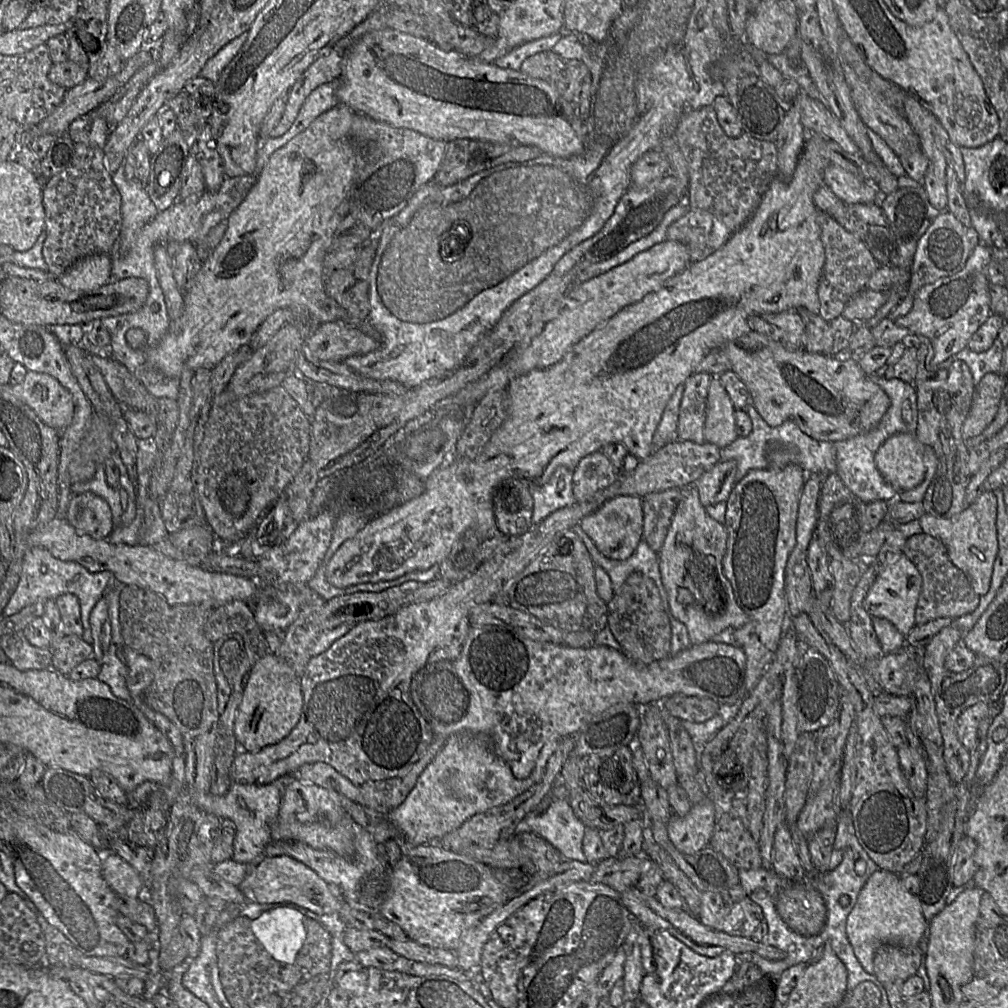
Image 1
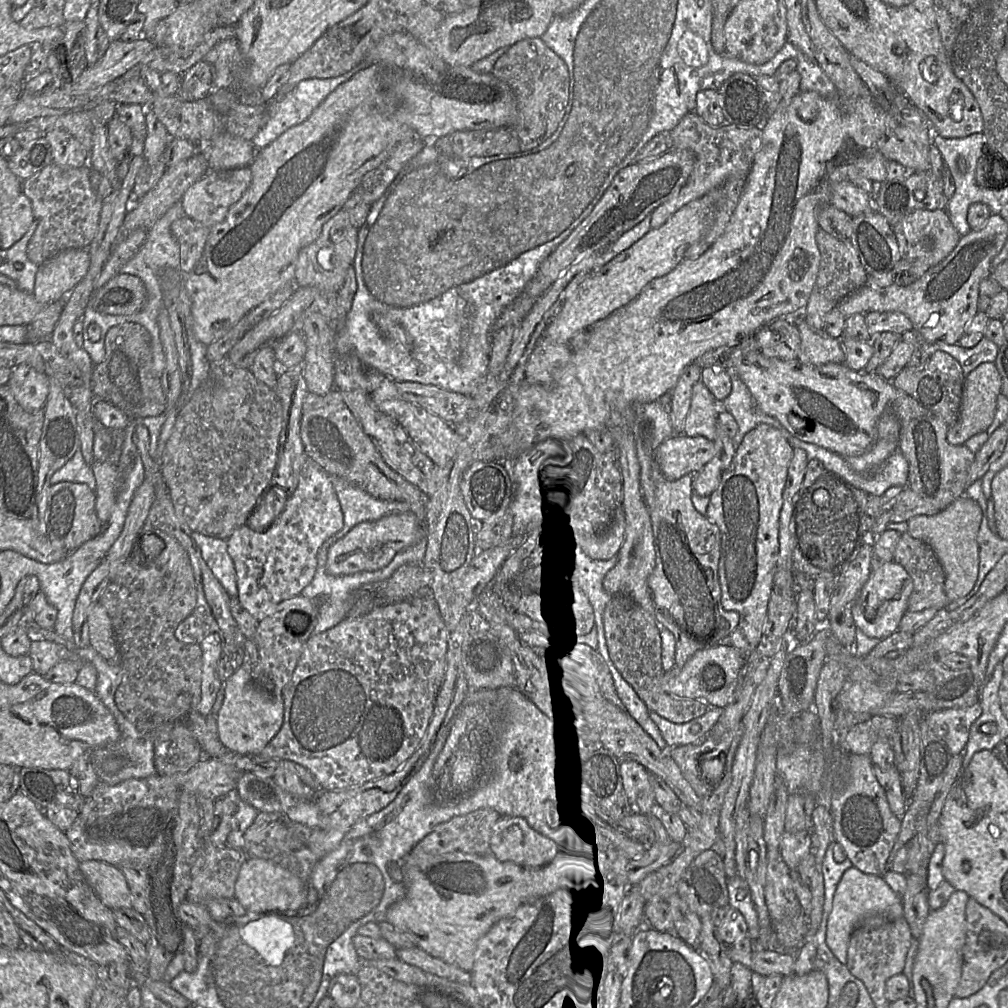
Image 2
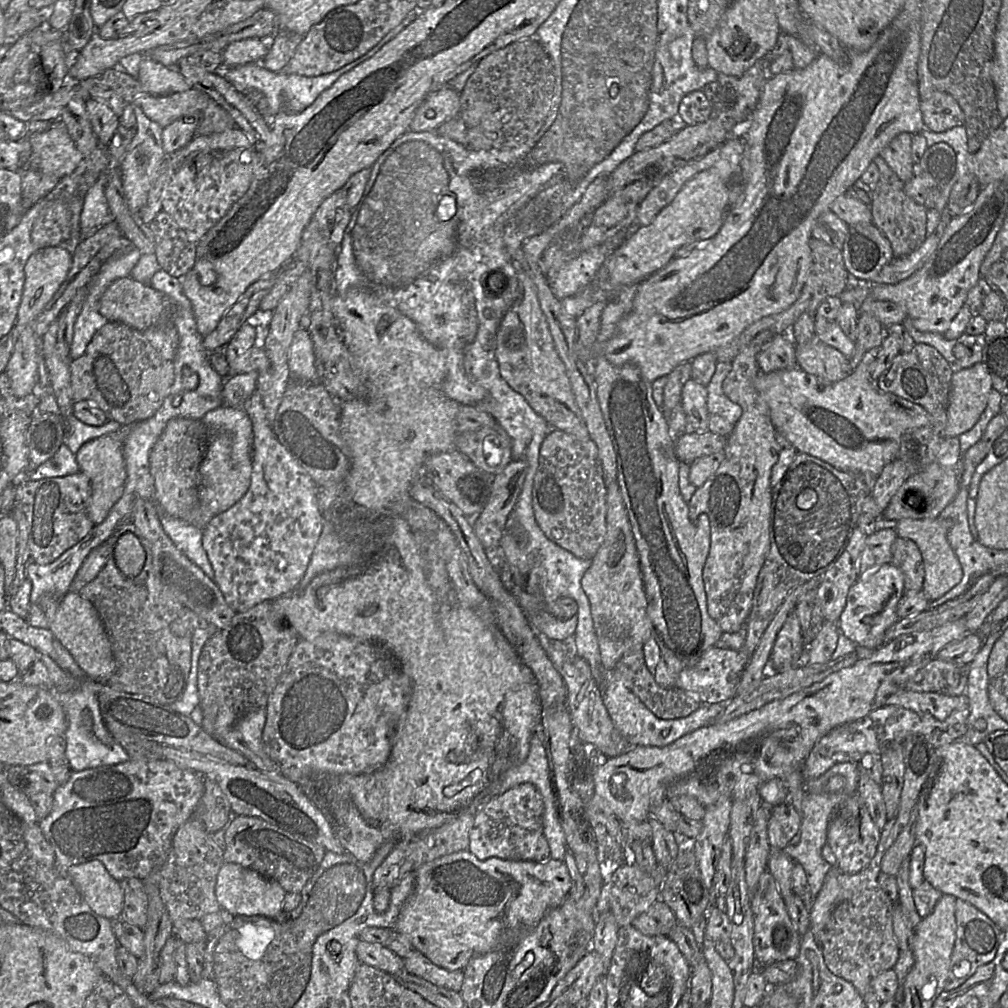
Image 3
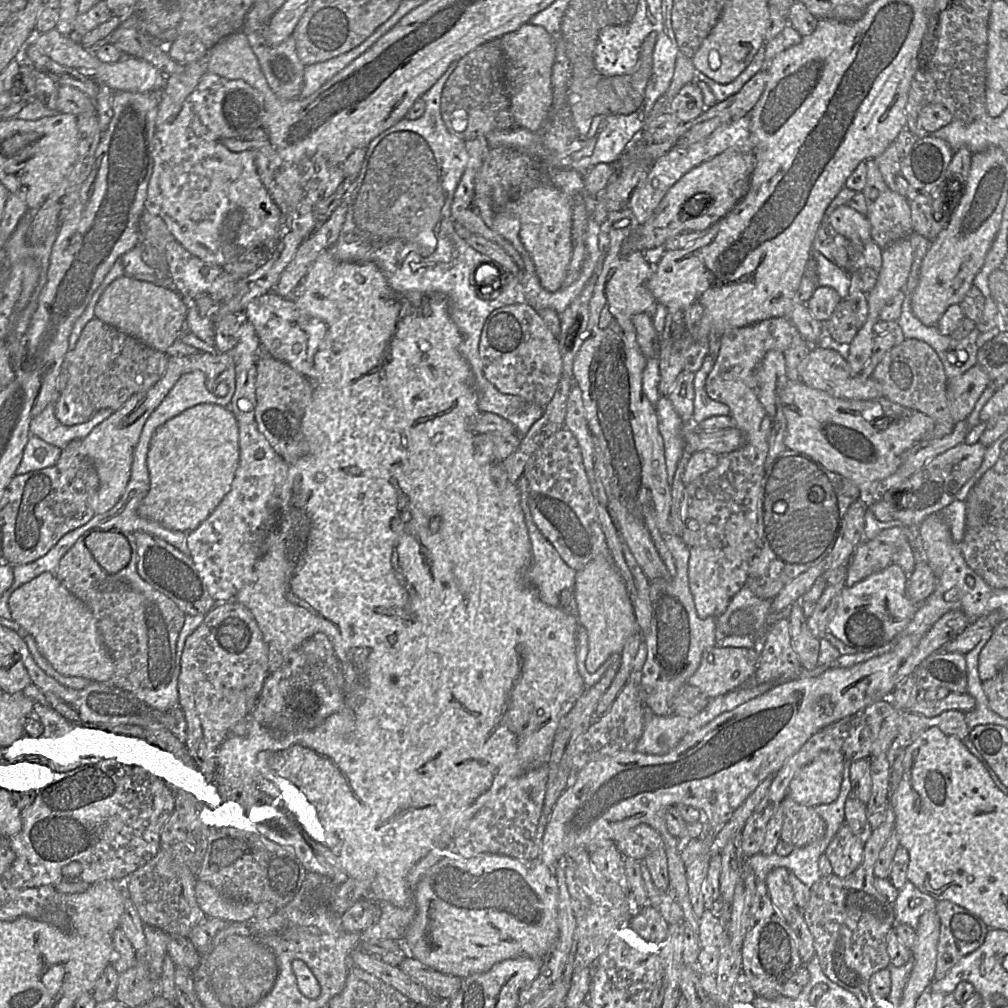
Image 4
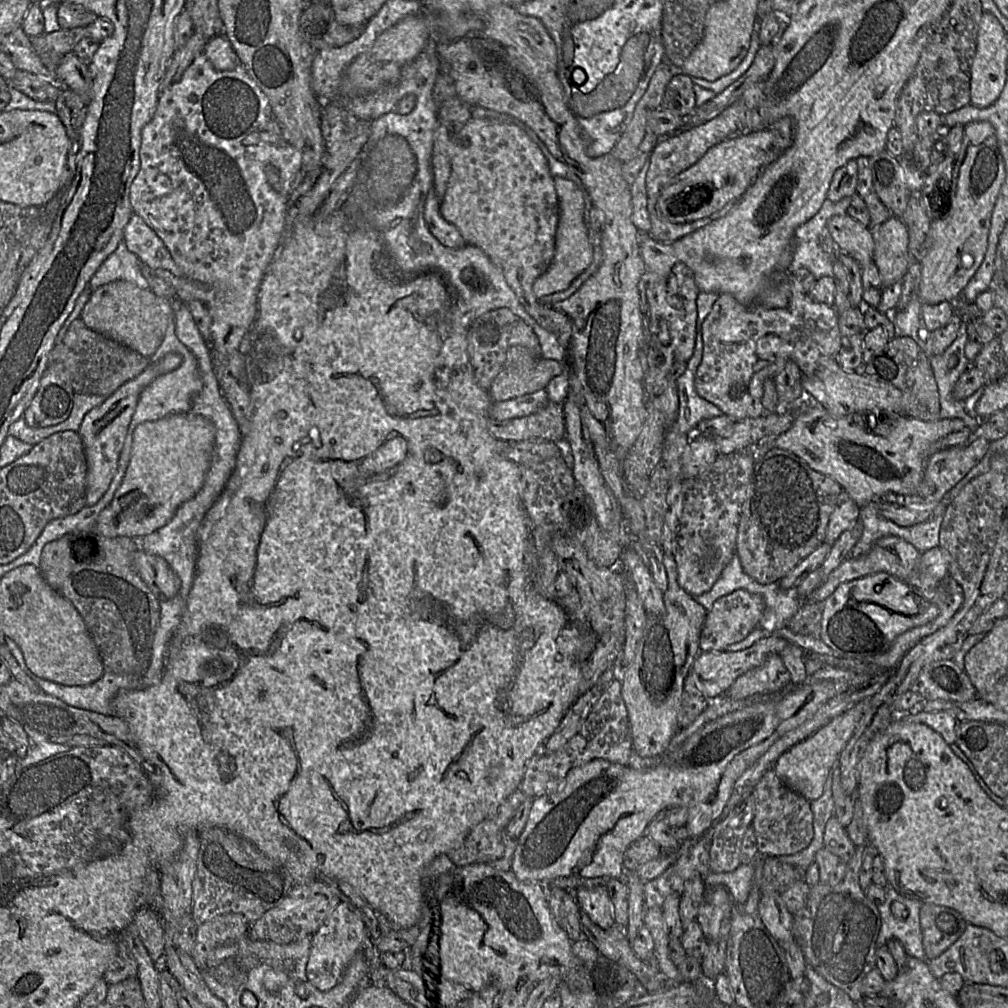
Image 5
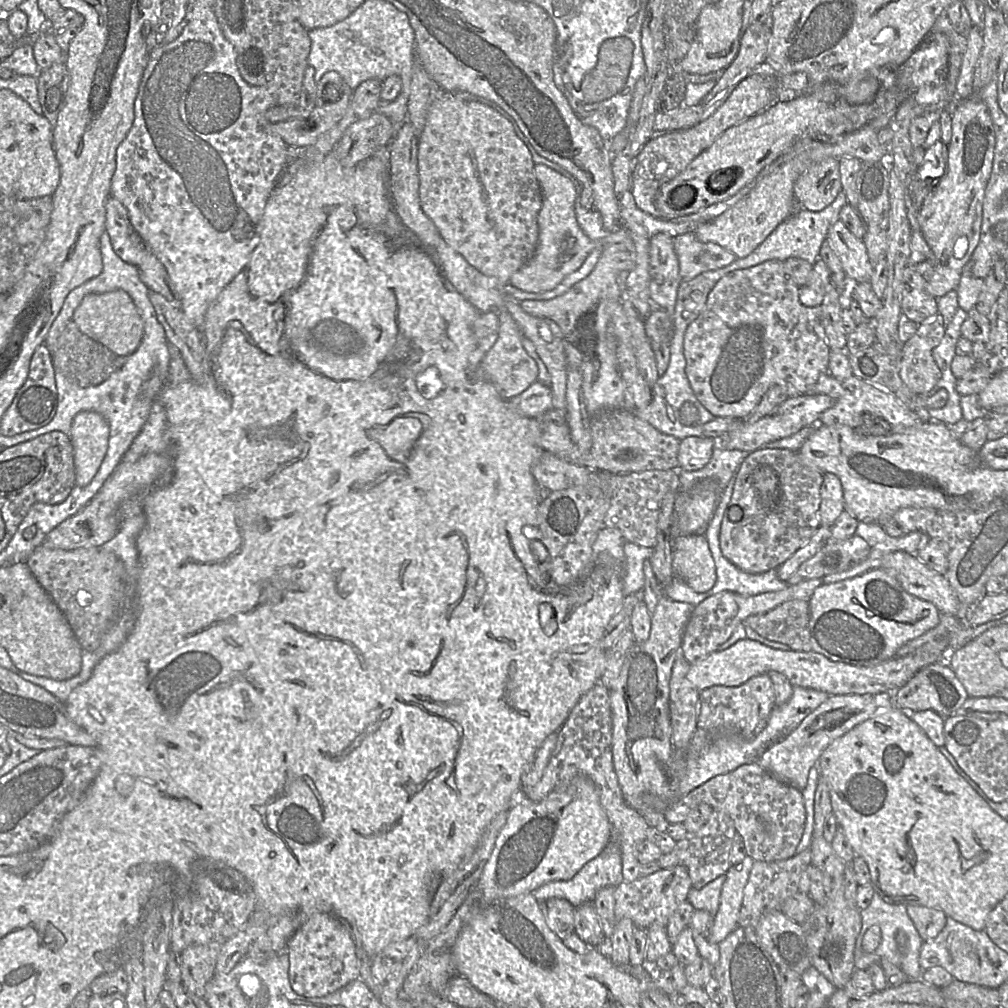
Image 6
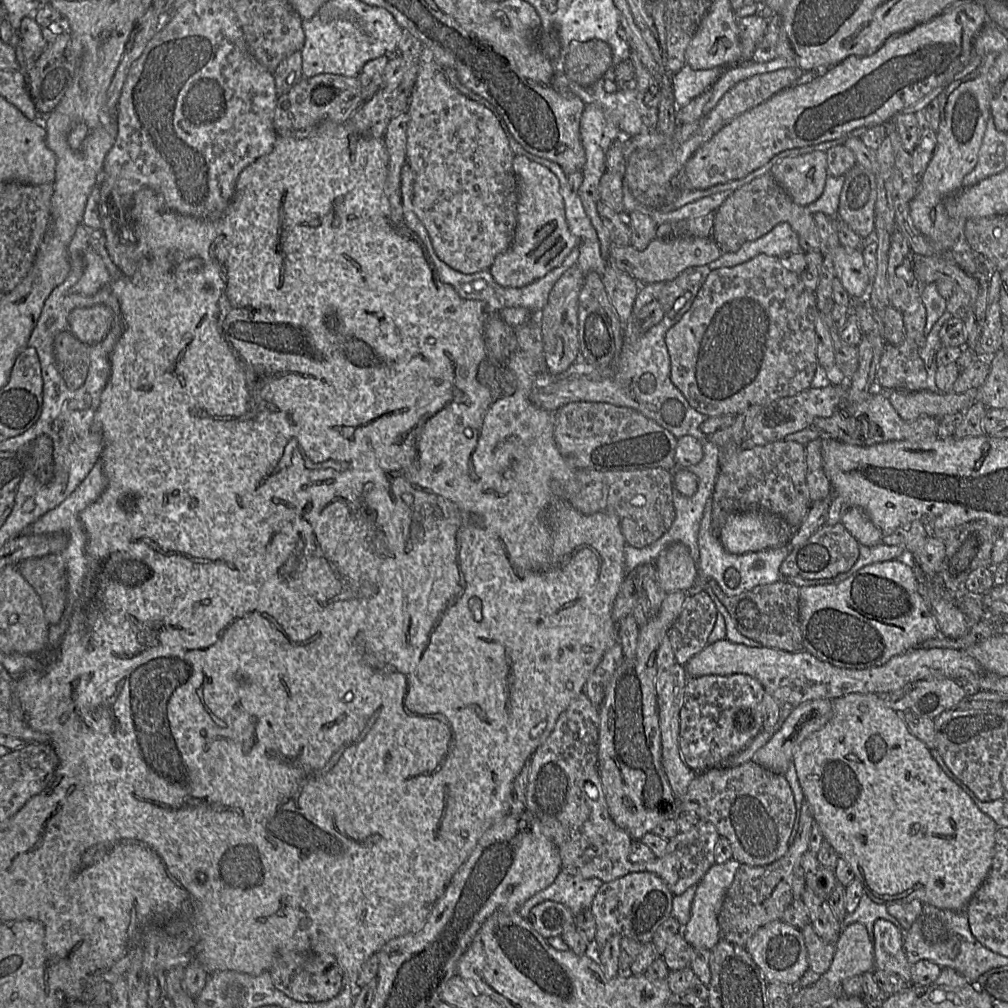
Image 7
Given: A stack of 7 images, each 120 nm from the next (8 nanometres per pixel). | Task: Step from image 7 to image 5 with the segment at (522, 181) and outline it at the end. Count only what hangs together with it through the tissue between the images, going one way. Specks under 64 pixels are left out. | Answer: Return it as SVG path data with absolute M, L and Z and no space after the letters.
M554 176L554 186L559 202L559 221L555 235L555 254L548 269L533 283L536 297L565 290L591 263L593 247L584 222L584 198L574 181Z

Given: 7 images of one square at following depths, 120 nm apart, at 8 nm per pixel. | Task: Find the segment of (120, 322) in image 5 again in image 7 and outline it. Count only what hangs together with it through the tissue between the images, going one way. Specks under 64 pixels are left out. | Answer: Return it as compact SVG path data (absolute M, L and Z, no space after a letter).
M106 305L75 308L68 316L70 332L81 342L94 345L103 341L114 325L114 313Z

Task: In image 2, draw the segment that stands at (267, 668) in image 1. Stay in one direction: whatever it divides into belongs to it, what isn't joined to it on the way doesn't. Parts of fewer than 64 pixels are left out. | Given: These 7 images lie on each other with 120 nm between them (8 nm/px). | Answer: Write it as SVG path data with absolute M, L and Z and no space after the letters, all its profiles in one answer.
M244 662L221 683L212 715L216 718L219 739L227 749L238 754L256 755L281 729L284 705L281 695L270 694L256 684Z

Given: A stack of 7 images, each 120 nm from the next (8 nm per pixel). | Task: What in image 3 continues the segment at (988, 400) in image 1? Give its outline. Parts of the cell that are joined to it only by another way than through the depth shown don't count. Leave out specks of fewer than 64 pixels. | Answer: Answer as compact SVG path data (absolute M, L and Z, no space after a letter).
M984 363L954 373L944 437L958 437L972 429L986 409L992 390L992 378Z

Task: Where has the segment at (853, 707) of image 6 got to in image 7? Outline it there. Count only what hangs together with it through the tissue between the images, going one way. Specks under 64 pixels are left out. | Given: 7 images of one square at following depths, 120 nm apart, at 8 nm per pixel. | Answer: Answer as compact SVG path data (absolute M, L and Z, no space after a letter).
M832 700L805 702L790 712L772 738L753 756L752 761L776 774L784 775L793 766L793 757L800 744L812 733L820 730L832 716Z

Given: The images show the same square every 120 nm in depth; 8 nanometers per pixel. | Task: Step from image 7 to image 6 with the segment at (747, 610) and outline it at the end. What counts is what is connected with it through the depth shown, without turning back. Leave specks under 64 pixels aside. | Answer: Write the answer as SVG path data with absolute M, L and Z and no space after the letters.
M790 600L774 609L749 616L744 625L763 638L779 642L794 651L812 650L809 604L804 600Z

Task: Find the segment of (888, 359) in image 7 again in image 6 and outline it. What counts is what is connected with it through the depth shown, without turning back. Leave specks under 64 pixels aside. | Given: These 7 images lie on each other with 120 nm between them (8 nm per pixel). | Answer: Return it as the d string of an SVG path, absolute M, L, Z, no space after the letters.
M937 315L919 324L916 333L902 345L899 375L916 395L927 394L942 377L933 350L944 337L947 326Z

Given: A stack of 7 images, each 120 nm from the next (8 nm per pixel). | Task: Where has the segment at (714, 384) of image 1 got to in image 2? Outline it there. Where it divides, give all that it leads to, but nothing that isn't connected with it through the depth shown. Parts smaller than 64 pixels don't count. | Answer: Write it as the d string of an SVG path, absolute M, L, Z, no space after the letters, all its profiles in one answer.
M698 381L692 389L691 405L685 419L683 435L703 436L715 441L718 437L717 416L719 408L719 402L704 383Z

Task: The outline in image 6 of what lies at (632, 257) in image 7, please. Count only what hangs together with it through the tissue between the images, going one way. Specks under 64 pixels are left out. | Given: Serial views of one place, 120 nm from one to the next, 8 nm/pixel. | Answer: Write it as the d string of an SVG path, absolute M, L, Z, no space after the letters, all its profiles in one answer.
M694 233L680 234L673 238L673 242L683 280L725 267L737 259L730 250L716 243L702 242Z

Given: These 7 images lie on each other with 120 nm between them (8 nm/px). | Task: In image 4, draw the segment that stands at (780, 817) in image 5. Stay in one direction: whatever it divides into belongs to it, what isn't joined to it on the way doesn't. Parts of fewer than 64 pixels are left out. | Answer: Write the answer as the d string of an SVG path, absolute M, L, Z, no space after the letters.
M789 797L780 803L779 808L785 814L780 841L797 849L818 841L824 835L824 822L813 808L800 805Z

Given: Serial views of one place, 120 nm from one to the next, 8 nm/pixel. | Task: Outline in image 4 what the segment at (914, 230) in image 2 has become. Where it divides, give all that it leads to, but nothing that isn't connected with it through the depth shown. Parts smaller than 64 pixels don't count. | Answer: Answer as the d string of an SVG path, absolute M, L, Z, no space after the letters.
M874 159L866 162L867 181L862 191L867 202L867 218L871 223L871 239L882 249L890 244L909 237L913 233L910 200L892 191L885 183Z

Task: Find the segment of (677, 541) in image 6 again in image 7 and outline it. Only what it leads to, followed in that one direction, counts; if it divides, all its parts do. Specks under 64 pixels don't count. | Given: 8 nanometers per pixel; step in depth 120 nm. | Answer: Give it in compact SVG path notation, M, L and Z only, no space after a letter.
M673 543L653 563L657 581L666 593L687 592L697 584L697 565L683 543Z

